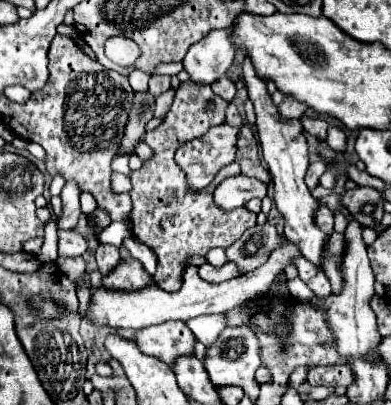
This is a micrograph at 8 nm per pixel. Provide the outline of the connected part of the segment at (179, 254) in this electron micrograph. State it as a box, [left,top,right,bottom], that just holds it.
[130,81,256,291]

